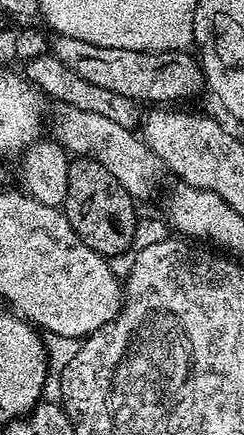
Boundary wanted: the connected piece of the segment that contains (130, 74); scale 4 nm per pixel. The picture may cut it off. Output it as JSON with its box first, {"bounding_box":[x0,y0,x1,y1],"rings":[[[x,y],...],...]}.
{"bounding_box":[50,34,205,104],"rings":[[[56,34],[50,42],[50,52],[66,68],[78,72],[78,76],[90,80],[90,84],[98,84],[110,92],[118,92],[118,96],[126,96],[137,104],[180,104],[183,98],[192,98],[201,89],[205,89],[204,70],[200,66],[197,55],[188,50],[163,50],[162,52],[134,52],[130,48],[102,48],[98,44],[90,44],[87,40],[77,40],[74,36]]]}

